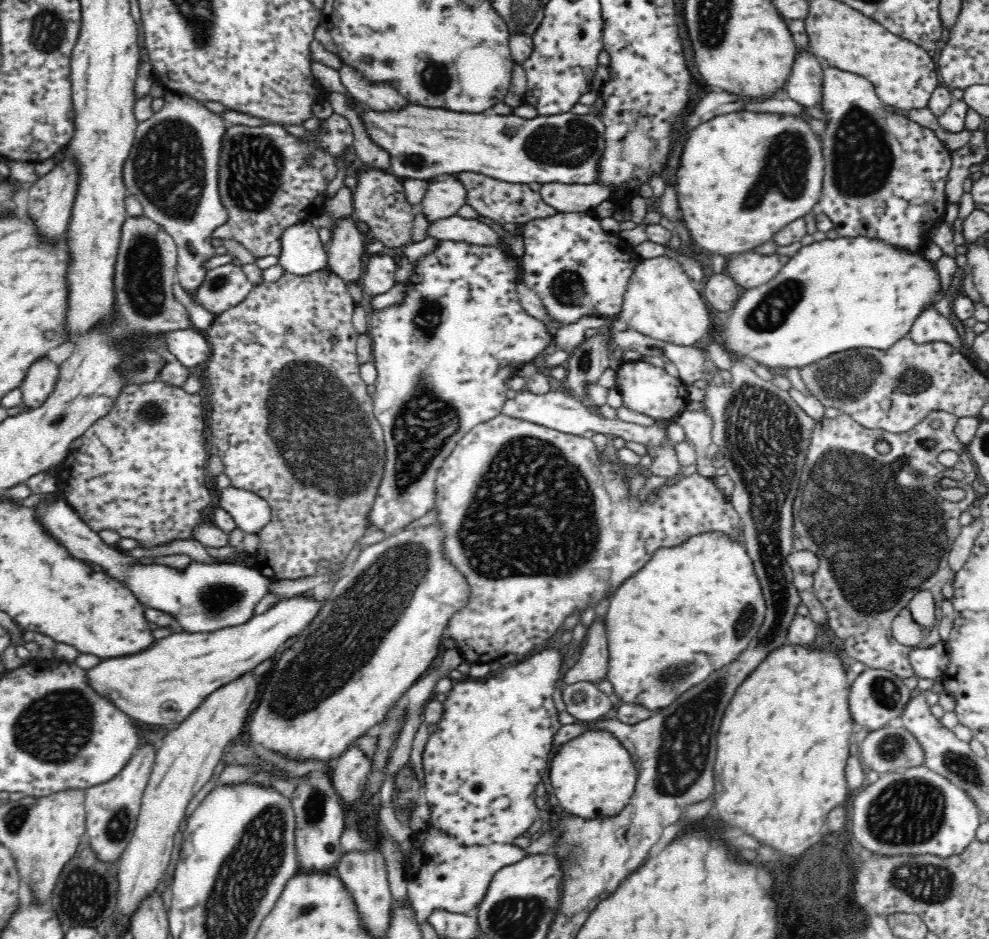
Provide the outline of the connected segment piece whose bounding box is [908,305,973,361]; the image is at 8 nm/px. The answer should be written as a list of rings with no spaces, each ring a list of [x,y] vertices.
[[[934,305],[922,312],[922,316],[916,320],[908,336],[918,345],[936,341],[948,342],[973,361],[968,347],[964,348],[964,346],[960,345],[962,341],[960,341],[956,333],[954,324],[952,324],[951,320],[939,314]]]

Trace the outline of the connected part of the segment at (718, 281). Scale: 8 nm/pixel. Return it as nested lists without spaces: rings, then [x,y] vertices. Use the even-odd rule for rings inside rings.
[[[726,272],[713,274],[702,286],[708,302],[718,313],[731,313],[741,295],[740,287]]]

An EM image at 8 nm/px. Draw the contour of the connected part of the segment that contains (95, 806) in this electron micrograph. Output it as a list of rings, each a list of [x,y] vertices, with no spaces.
[[[142,743],[124,770],[107,783],[85,789],[85,837],[96,858],[105,864],[117,864],[131,843],[150,773],[155,764],[156,748]]]

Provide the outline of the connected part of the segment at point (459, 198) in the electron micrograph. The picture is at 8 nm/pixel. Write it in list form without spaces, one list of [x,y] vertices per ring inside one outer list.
[[[447,175],[440,181],[429,182],[424,198],[420,200],[419,211],[431,225],[457,215],[464,204],[467,204],[464,186],[452,175]]]

